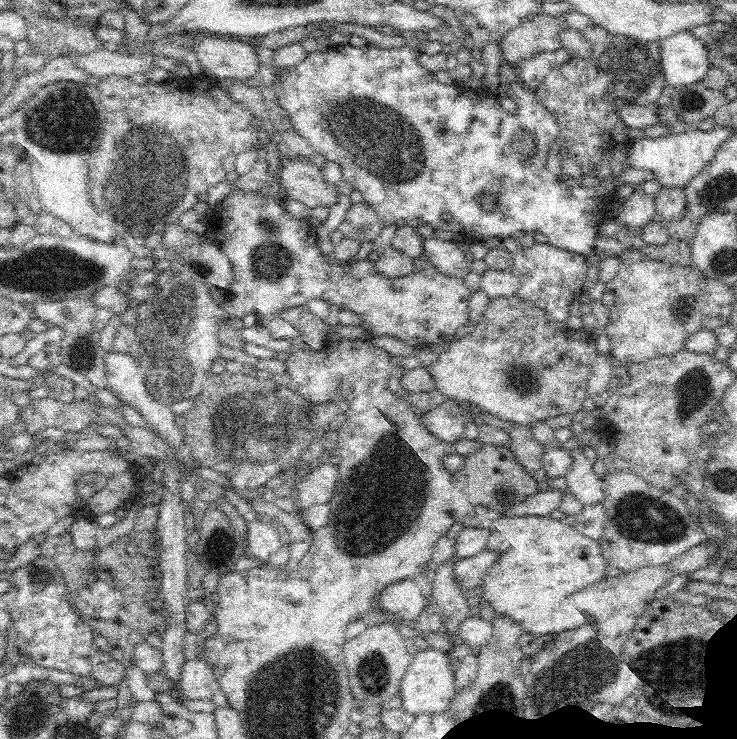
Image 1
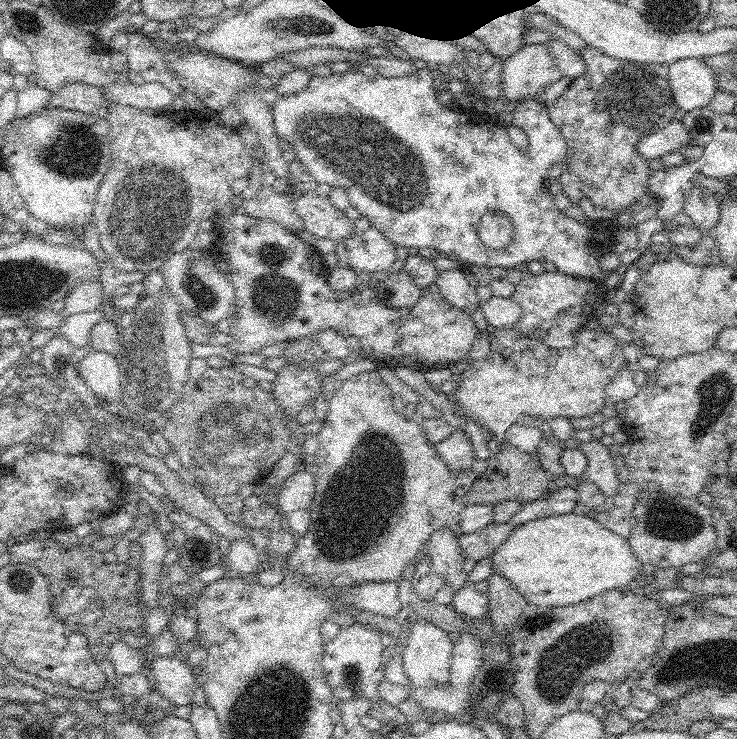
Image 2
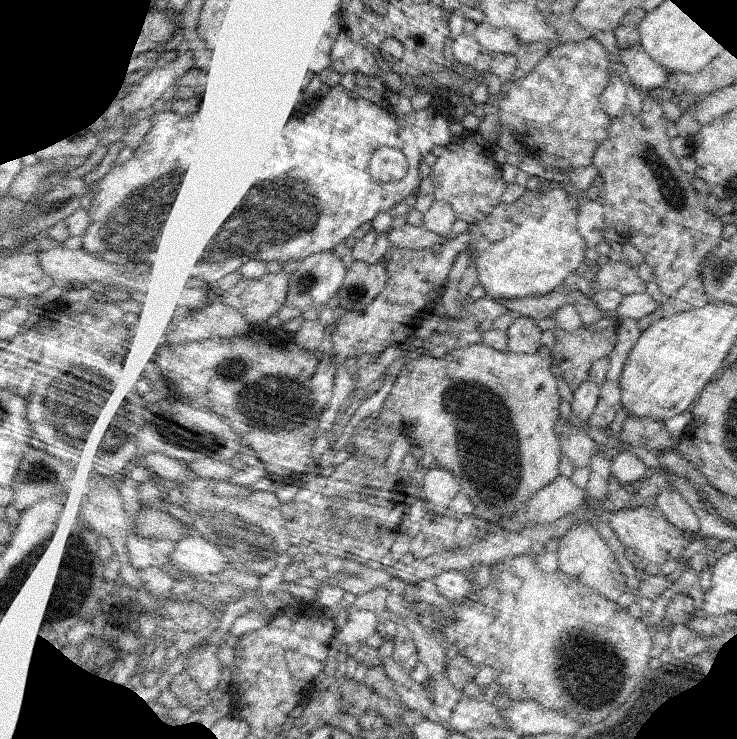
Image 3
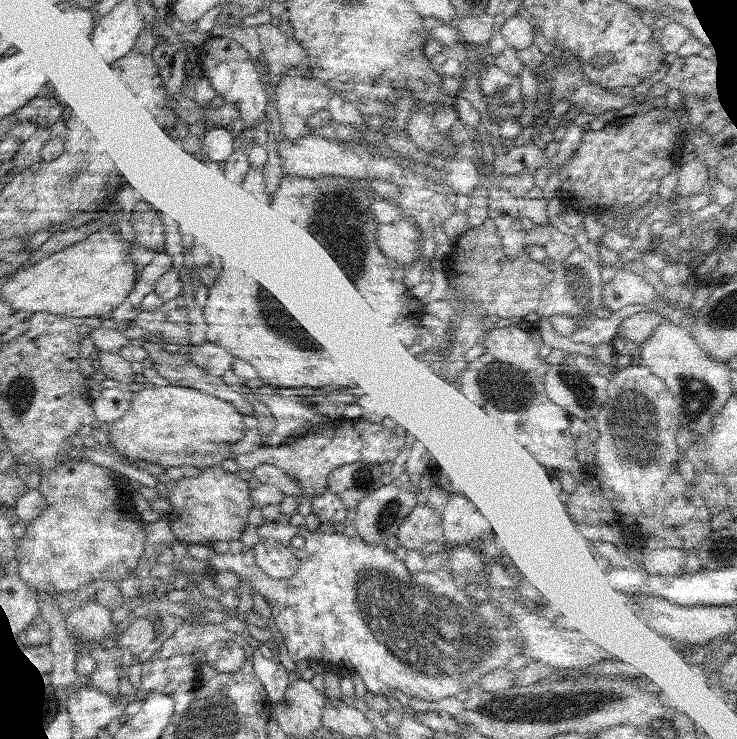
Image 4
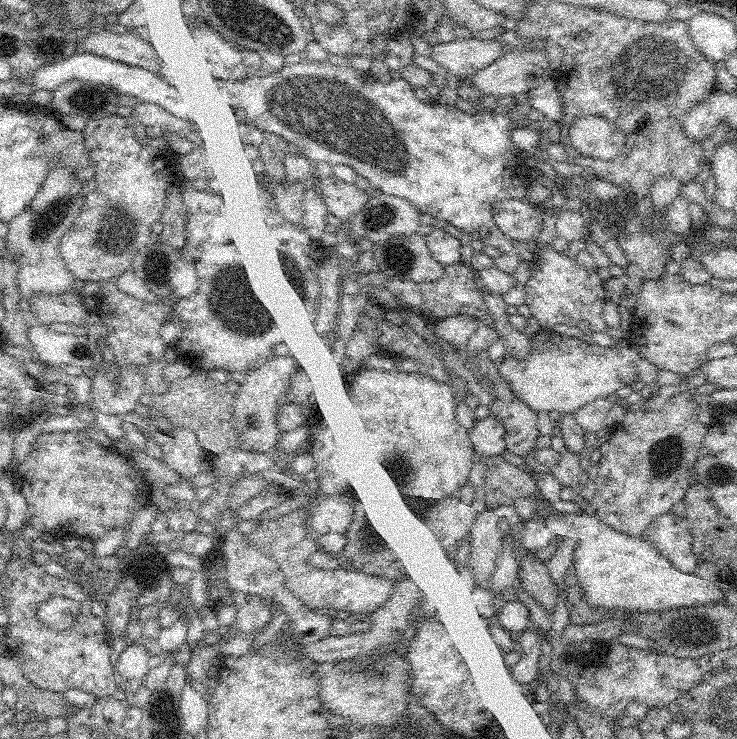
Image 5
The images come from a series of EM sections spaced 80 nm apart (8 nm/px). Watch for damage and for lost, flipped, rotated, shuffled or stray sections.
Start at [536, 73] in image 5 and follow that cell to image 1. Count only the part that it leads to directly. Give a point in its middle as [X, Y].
[539, 35]

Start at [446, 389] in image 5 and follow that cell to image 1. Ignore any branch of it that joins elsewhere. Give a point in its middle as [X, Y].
[279, 651]

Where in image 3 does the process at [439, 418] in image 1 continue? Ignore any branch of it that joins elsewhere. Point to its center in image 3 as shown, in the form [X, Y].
[525, 335]

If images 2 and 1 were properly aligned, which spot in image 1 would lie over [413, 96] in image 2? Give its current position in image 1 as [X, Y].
[409, 70]

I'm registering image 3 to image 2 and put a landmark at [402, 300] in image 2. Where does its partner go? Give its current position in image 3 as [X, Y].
[369, 287]

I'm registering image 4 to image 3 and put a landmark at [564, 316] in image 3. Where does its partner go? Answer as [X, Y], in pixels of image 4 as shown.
[177, 360]

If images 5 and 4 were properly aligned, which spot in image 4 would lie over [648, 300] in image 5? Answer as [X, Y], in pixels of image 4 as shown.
[125, 538]

